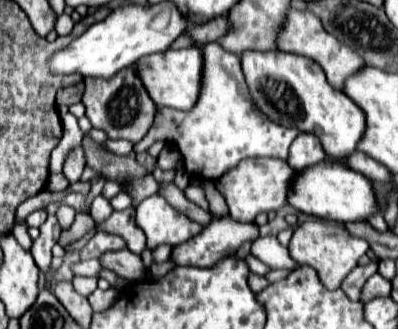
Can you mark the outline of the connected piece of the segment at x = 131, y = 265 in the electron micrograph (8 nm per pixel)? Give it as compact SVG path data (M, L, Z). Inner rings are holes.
M130 249L106 253L106 255L100 257L100 263L126 281L136 281L136 279L146 277L146 267L144 267L140 255L132 253Z

